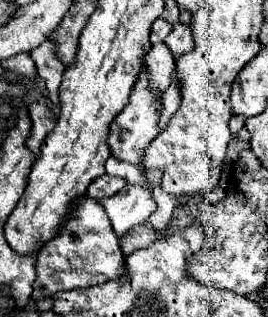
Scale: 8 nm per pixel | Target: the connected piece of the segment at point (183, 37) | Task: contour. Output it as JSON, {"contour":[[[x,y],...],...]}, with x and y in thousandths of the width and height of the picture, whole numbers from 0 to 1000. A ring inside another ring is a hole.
{"contour":[[[653,73],[646,79],[646,98],[623,110],[616,136],[646,161],[646,174],[653,167],[698,167],[728,142],[720,110],[713,110],[713,91],[690,73]]]}

